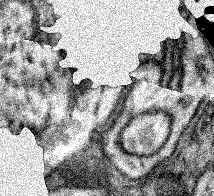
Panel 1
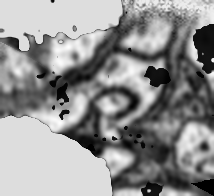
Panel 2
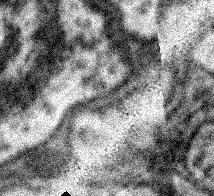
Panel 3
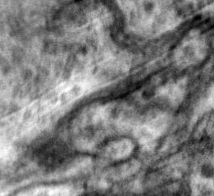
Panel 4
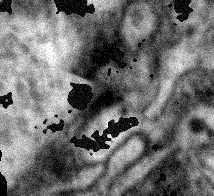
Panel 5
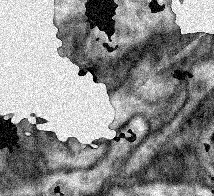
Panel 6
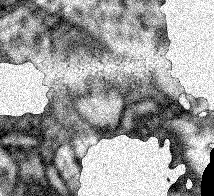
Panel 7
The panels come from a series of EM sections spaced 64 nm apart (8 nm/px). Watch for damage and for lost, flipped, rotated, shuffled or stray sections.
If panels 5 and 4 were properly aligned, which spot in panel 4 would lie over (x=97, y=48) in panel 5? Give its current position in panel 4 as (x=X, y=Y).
(x=133, y=74)

